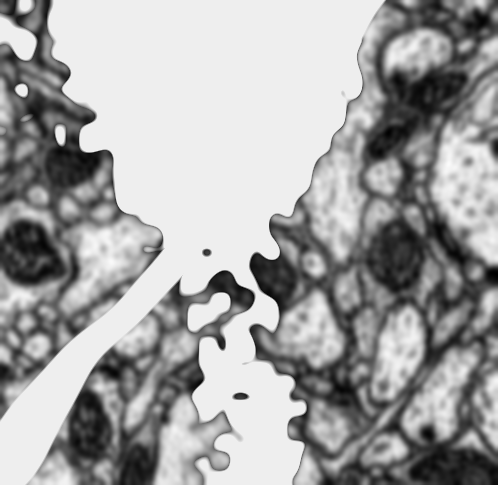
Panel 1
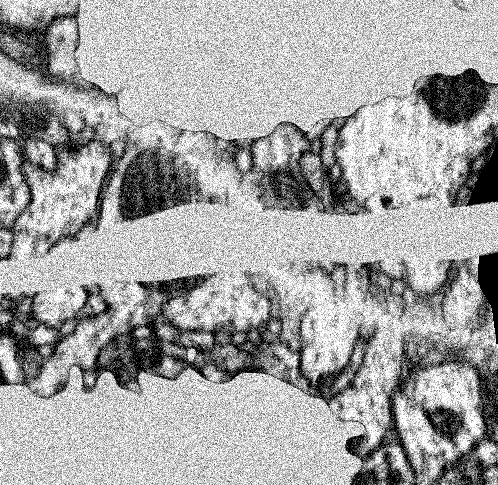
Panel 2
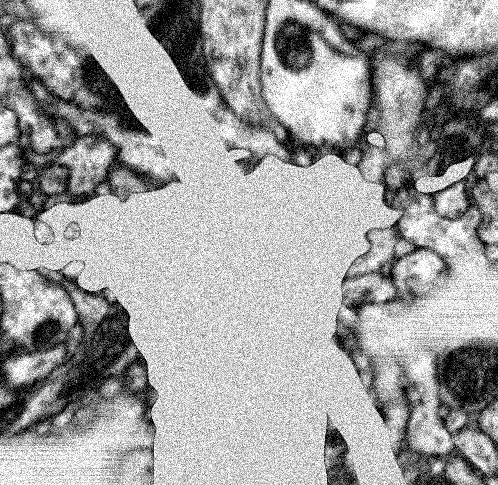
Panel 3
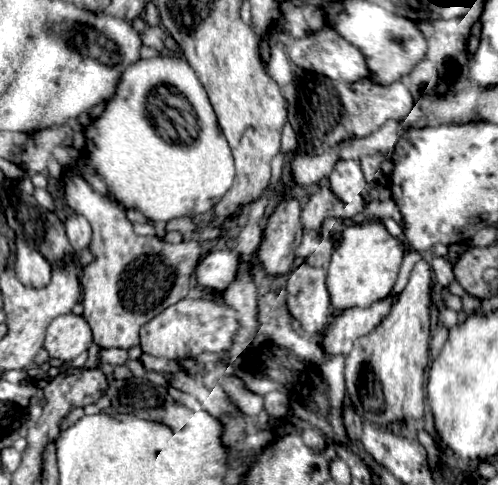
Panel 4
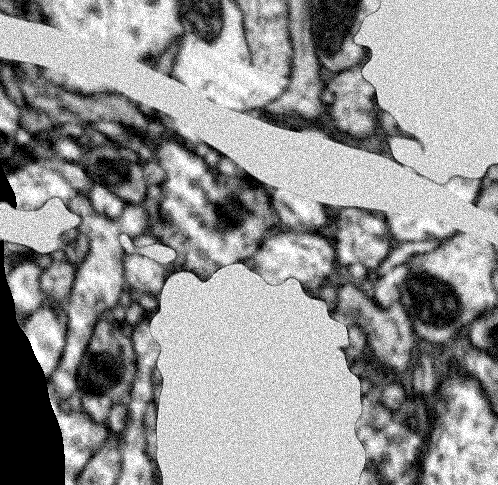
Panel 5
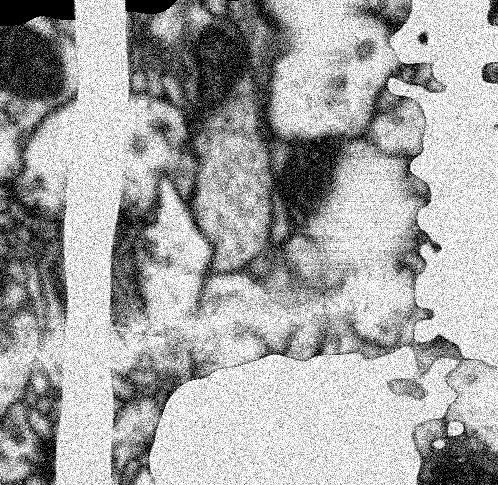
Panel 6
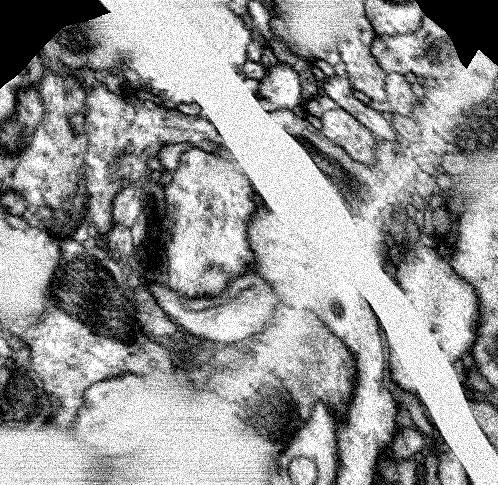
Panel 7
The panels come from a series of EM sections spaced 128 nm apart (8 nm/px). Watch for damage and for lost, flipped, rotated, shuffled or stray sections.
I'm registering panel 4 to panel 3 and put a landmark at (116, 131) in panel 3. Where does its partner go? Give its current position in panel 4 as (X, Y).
(319, 157)

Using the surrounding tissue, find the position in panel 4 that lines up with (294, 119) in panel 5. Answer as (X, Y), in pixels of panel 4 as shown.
(220, 236)

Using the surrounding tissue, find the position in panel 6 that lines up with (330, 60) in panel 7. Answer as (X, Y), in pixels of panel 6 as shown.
(23, 416)

